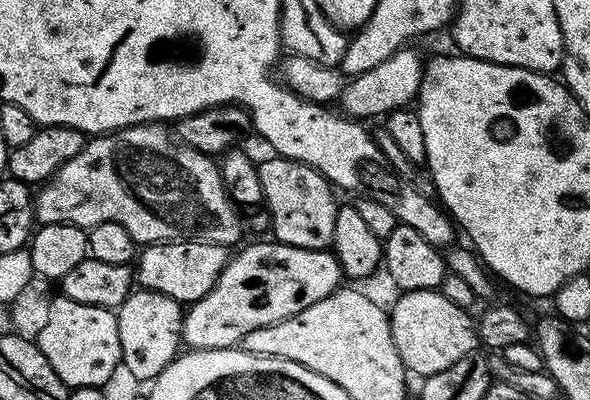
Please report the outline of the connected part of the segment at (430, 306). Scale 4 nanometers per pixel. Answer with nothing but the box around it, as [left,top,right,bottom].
[388,290,479,377]

